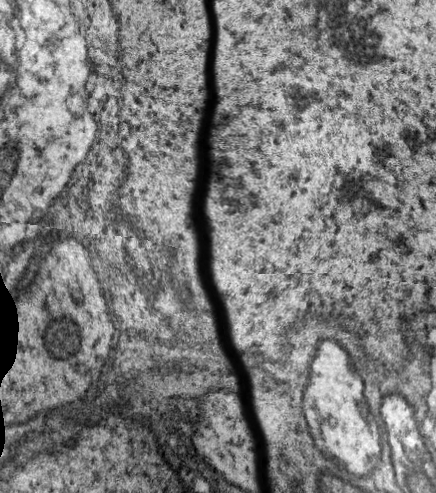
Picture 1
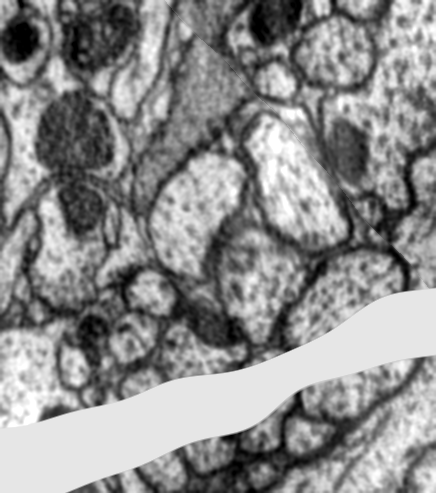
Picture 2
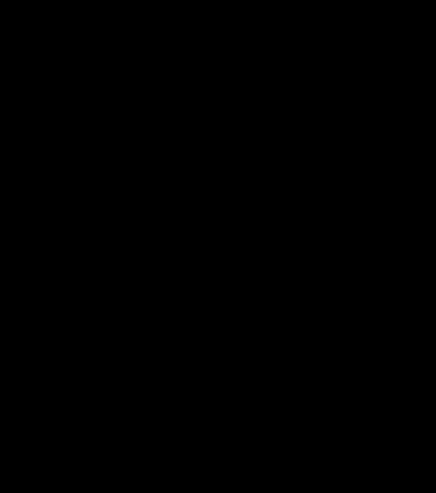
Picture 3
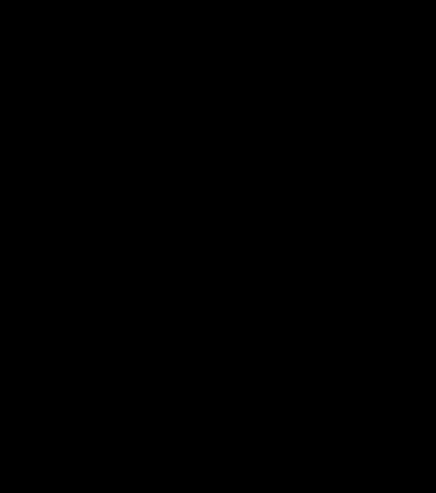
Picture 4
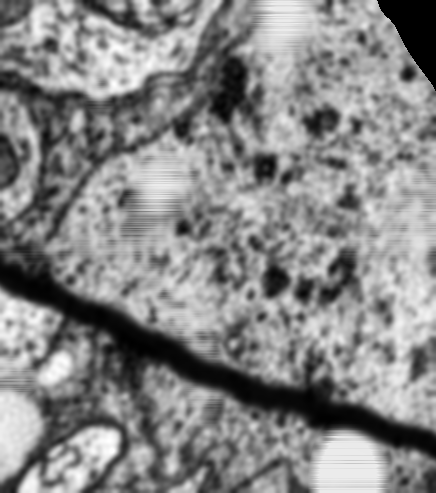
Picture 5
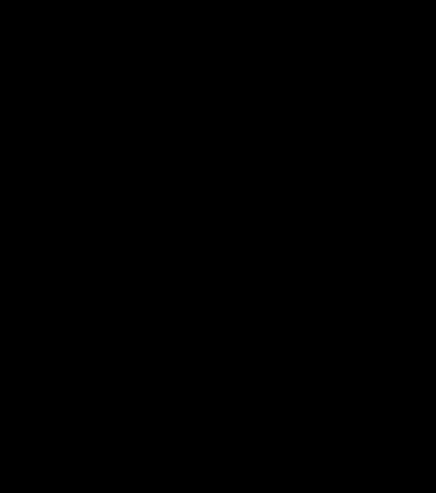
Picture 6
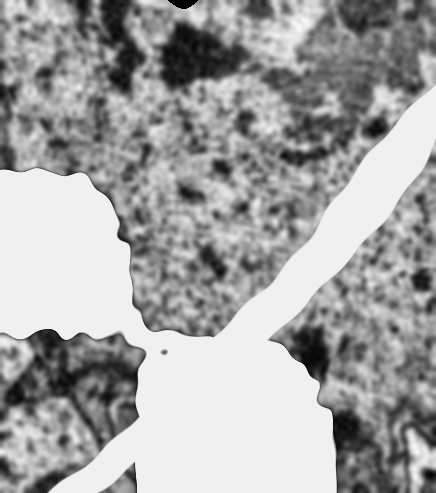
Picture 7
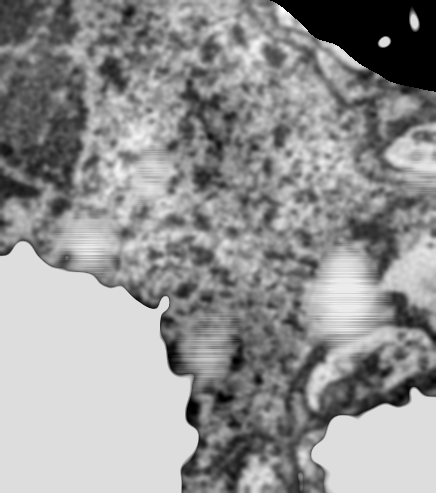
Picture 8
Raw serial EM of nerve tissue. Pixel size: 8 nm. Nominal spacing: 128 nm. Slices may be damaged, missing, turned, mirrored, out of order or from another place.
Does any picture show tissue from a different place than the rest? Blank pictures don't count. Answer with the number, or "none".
2

